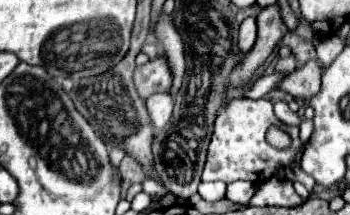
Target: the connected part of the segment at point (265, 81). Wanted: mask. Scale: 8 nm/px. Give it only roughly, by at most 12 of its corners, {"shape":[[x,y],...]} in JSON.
{"shape":[[282,74],[258,78],[246,92],[246,98],[264,98],[278,84]]}

